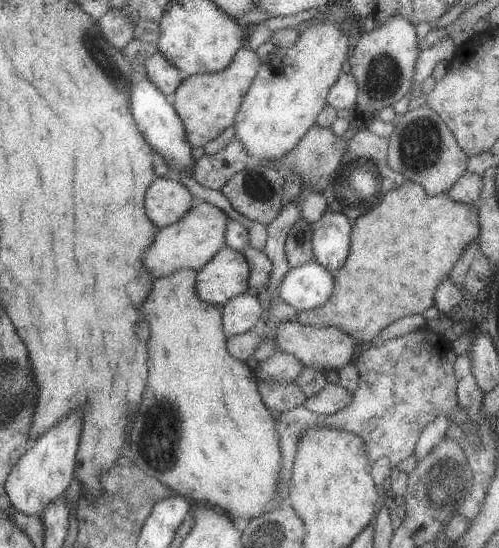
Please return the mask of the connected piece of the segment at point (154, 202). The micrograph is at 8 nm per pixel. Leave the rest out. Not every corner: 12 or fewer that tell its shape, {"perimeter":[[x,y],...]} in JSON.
{"perimeter":[[156,180],[144,212],[156,228],[178,222],[194,206],[174,180]]}

